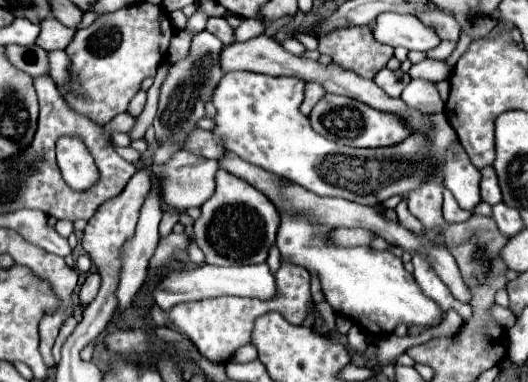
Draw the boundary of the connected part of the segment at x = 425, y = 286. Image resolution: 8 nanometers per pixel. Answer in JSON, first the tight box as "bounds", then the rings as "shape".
{"bounds":[412,255,472,319],"shape":[[[414,255],[412,263],[414,263],[414,279],[424,295],[428,295],[444,313],[448,309],[454,309],[462,319],[470,317],[472,309],[466,303],[460,303],[458,299],[454,299],[450,295],[448,287],[442,283],[442,279],[438,275],[434,275],[432,267],[428,267],[428,261],[422,255]]]}

